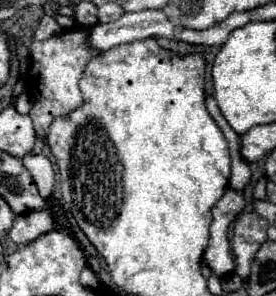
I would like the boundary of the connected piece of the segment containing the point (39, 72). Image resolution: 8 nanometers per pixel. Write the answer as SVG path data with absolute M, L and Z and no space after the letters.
M77 27L61 33L59 37L51 37L47 41L33 41L31 45L31 59L33 69L31 75L37 85L37 95L33 95L33 109L29 111L29 117L33 121L37 135L47 135L47 129L55 117L69 115L73 109L79 109L83 105L83 97L79 91L79 79L85 69L85 65L101 55L103 51L97 51L89 45L89 29Z

